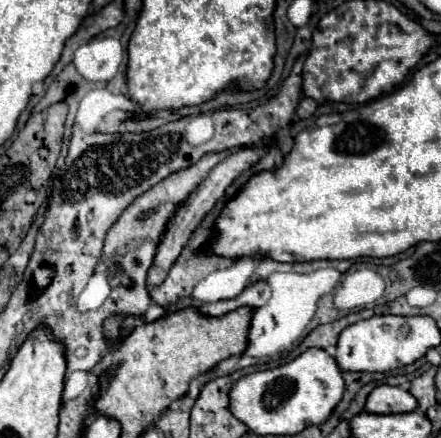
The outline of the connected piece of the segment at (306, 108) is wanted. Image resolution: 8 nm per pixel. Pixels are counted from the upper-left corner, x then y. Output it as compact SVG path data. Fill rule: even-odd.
M303 97L297 111L295 111L295 115L297 117L311 117L315 113L315 109L317 109L317 101L311 99L311 97Z

